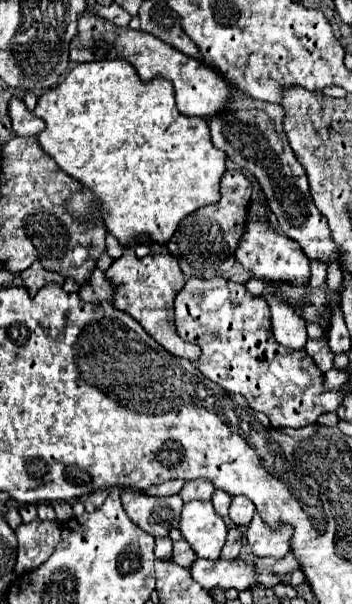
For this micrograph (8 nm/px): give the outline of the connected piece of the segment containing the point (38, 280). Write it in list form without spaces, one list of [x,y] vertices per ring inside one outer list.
[[[33,262],[25,272],[19,274],[19,282],[23,282],[23,286],[29,290],[29,296],[35,298],[35,294],[45,286],[45,284],[63,284],[63,276],[55,274],[55,272],[49,272],[45,270],[39,262]]]

